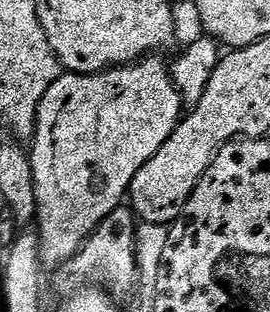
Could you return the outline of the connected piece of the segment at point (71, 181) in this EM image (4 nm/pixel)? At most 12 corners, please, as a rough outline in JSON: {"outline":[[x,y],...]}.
{"outline":[[151,55],[66,71],[28,149],[43,270],[127,200],[184,116]]}

